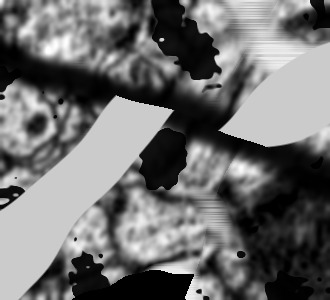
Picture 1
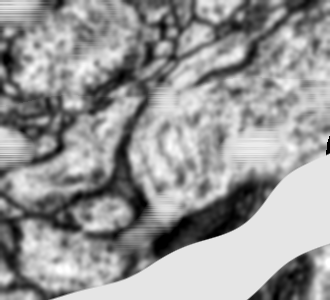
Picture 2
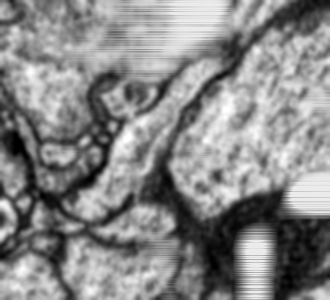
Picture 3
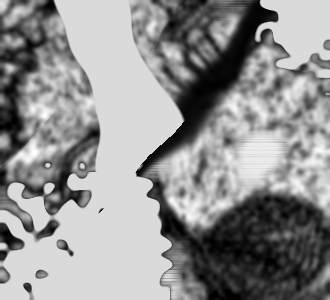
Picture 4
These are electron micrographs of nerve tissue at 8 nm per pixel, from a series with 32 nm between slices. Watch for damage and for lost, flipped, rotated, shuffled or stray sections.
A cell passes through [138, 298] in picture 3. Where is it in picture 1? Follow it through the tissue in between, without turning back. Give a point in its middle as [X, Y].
[156, 231]

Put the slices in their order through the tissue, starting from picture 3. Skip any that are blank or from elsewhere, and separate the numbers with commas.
3, 1, 2, 4

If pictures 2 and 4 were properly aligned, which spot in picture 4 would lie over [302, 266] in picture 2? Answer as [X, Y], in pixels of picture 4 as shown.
[314, 234]

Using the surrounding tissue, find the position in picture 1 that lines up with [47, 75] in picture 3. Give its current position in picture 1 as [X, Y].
[61, 54]

